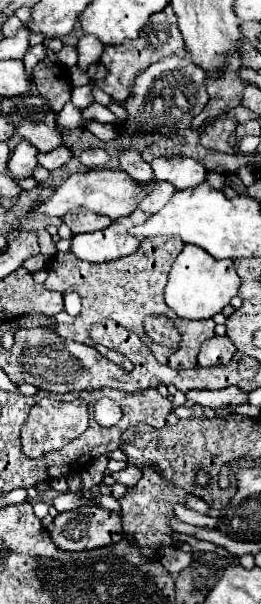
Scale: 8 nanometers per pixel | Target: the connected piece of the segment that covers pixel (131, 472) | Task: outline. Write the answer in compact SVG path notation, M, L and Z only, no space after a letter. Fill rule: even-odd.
M127 465L123 471L117 471L117 473L113 473L113 479L117 481L117 483L123 483L123 485L127 485L127 487L133 487L133 485L137 485L137 481L141 479L141 469L139 467L135 467L135 465Z

